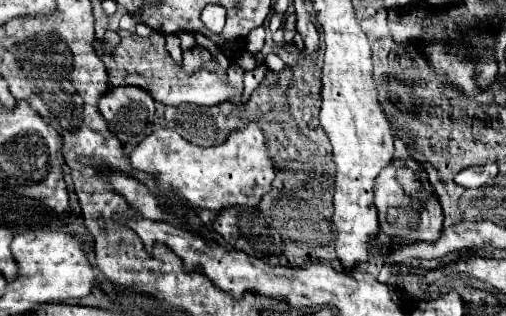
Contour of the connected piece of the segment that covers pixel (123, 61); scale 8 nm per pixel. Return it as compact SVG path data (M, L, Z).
M121 29L117 33L121 41L111 53L103 49L103 41L97 41L95 45L95 53L101 57L101 61L107 67L109 87L119 87L119 85L143 87L155 101L163 105L181 105L181 103L217 105L231 97L239 97L243 93L243 69L239 65L231 65L225 77L219 77L217 73L209 73L205 69L187 77L183 67L175 65L171 55L165 51L165 35L153 31L147 39L143 39L137 33L129 33Z

